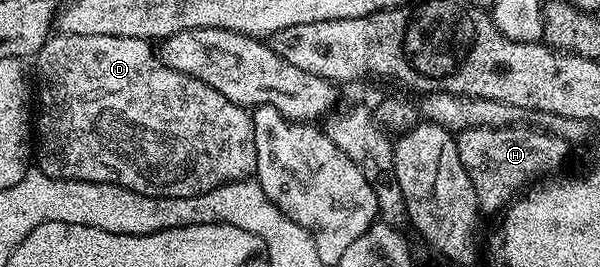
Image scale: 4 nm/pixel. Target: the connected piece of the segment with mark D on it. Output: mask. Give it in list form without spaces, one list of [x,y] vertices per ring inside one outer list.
[[[50,34],[35,56],[35,163],[43,175],[56,179],[74,179],[92,183],[110,183],[147,197],[160,199],[186,199],[204,191],[215,189],[224,183],[234,183],[236,179],[250,178],[256,172],[255,141],[253,140],[253,117],[246,108],[235,105],[223,97],[211,85],[167,69],[161,63],[154,44],[147,39],[135,37],[115,37],[114,35],[63,35]]]

